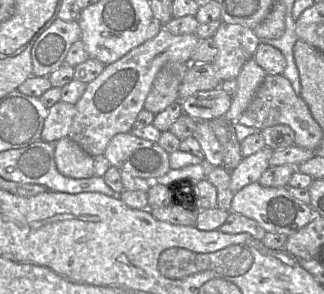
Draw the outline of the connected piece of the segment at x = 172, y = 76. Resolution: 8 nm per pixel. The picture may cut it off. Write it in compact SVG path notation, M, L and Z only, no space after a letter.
M169 61L157 73L151 90L144 102L144 108L154 115L179 101L179 89L189 69L188 63Z

